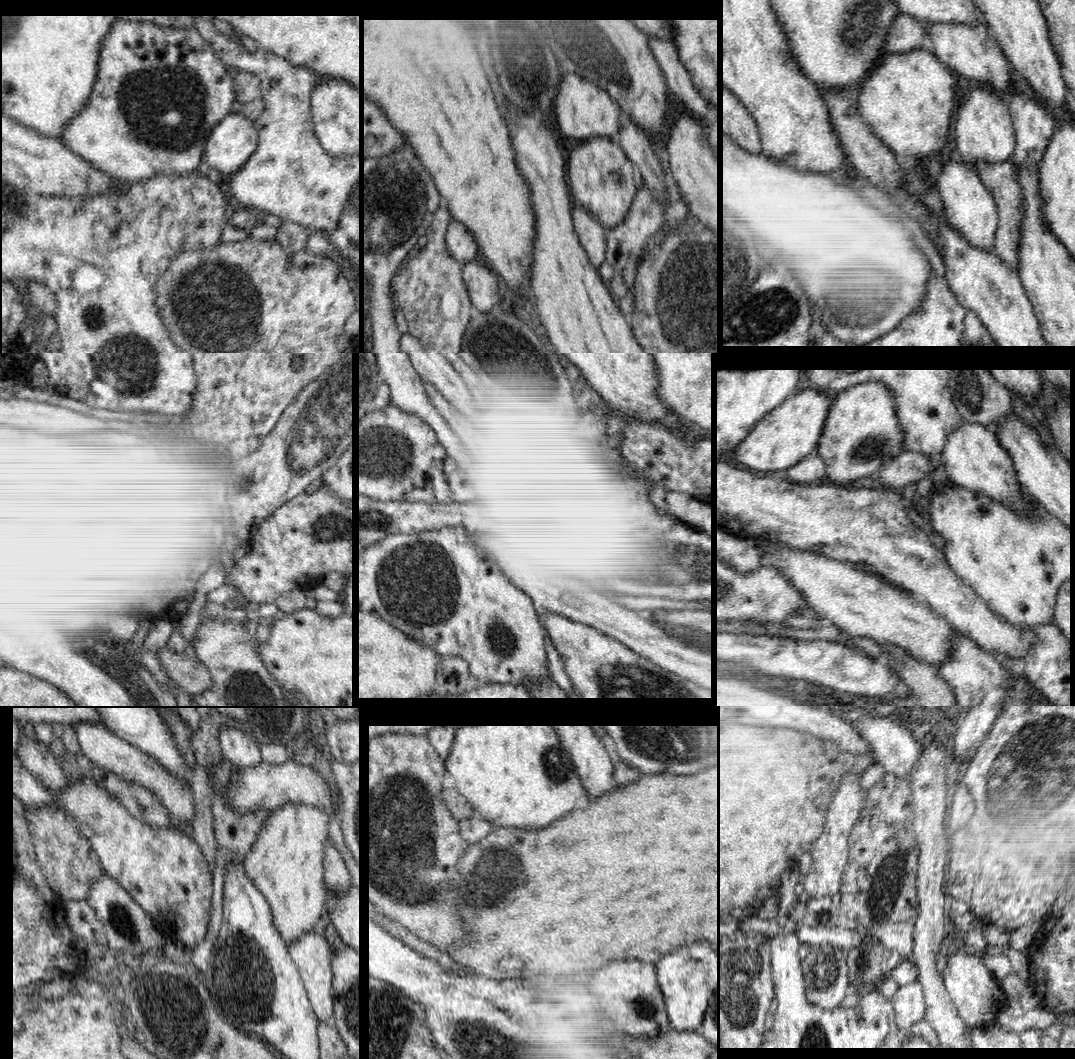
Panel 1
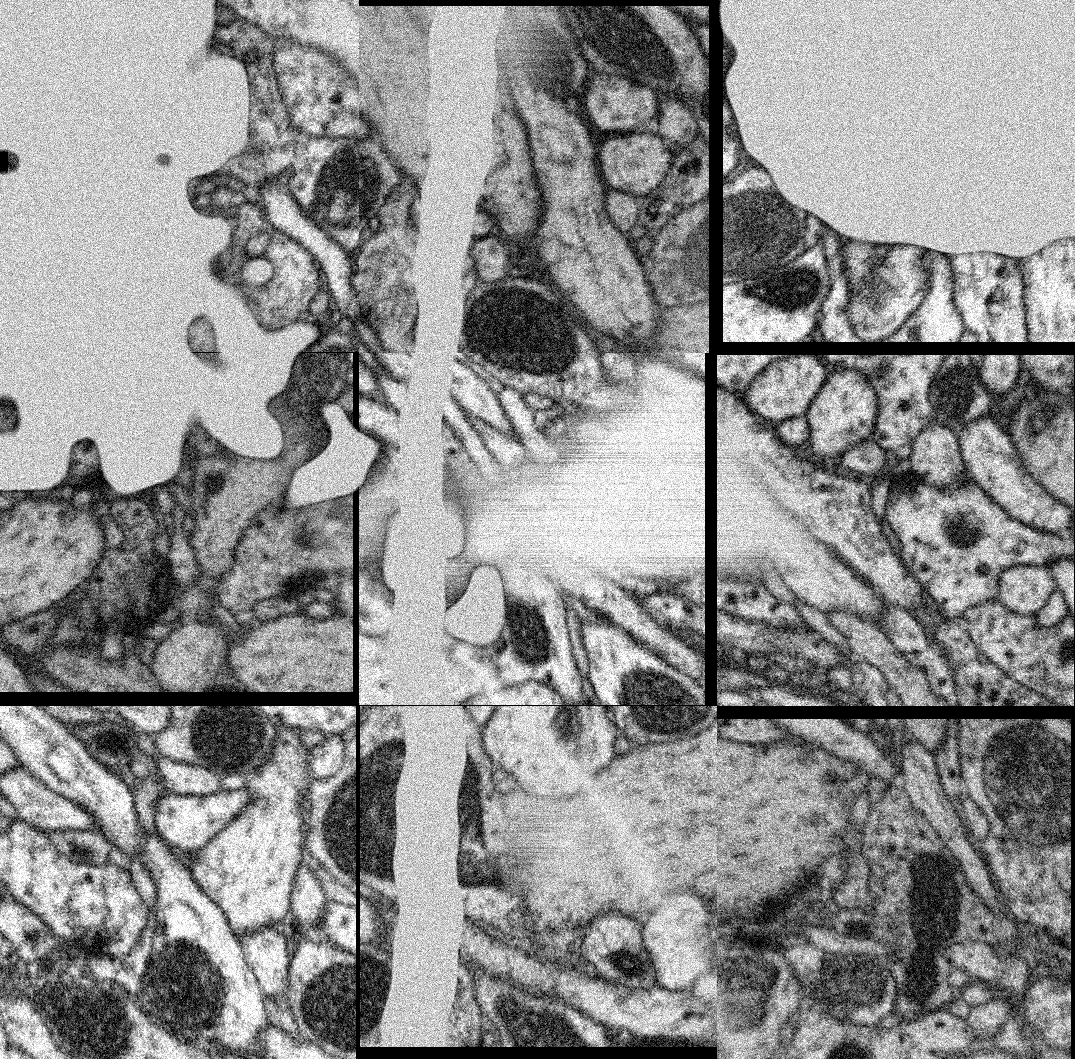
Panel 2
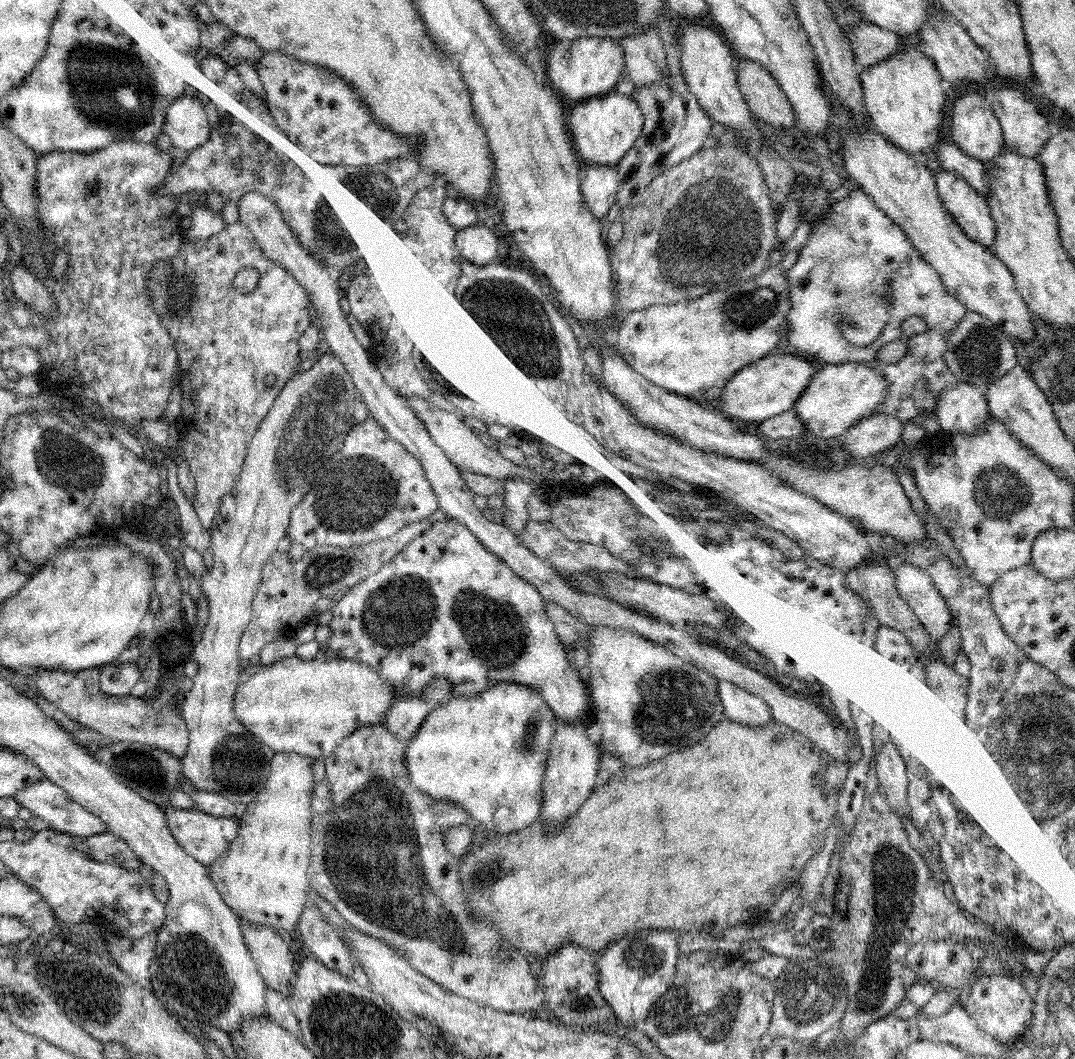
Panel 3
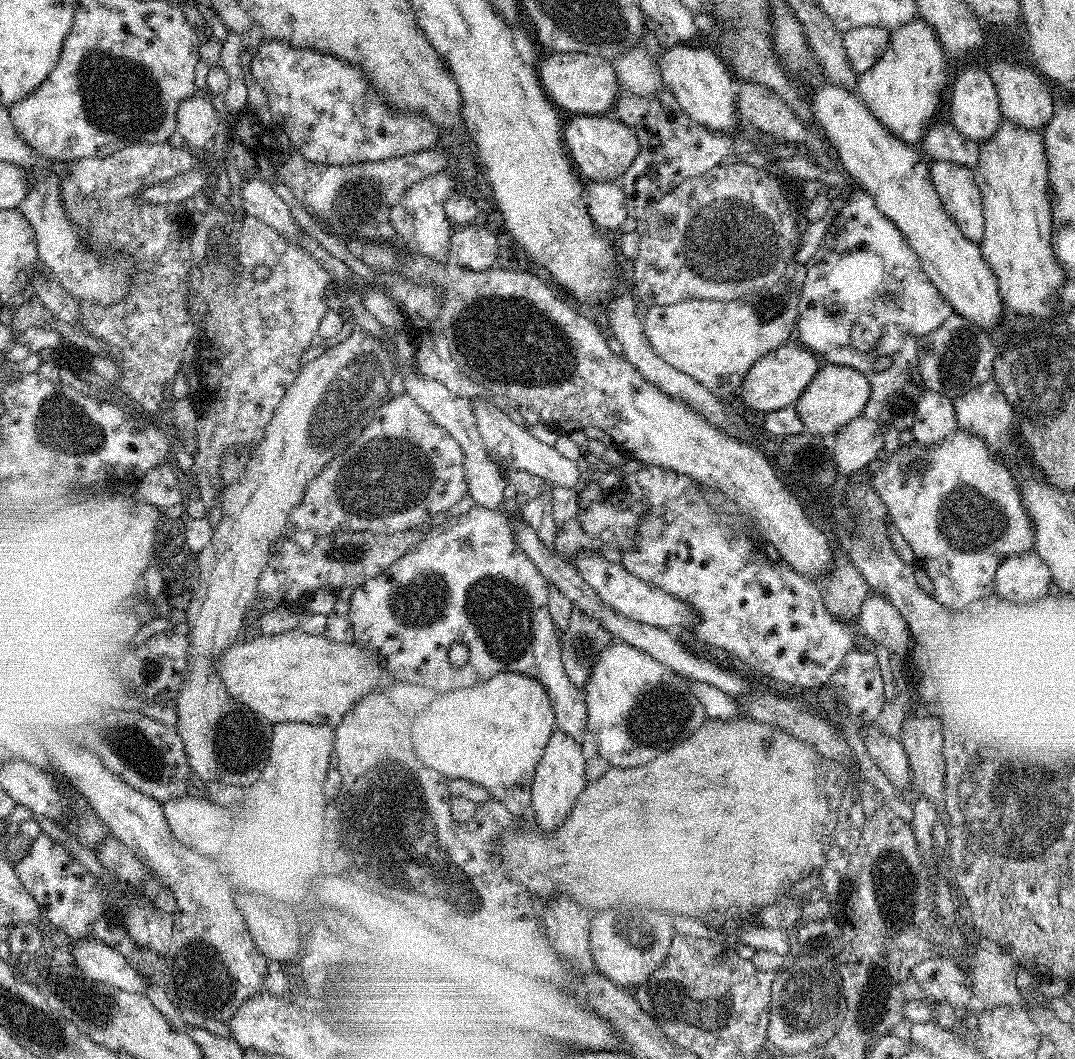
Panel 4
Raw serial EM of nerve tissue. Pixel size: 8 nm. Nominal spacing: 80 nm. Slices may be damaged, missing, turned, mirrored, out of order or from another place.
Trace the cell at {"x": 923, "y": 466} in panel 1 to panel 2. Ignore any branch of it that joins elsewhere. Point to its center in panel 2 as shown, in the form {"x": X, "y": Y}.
{"x": 867, "y": 457}

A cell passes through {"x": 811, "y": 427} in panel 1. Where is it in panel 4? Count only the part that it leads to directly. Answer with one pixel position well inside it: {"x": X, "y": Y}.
{"x": 776, "y": 380}

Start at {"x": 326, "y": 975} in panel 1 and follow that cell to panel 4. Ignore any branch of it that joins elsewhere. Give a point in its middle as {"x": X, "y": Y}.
{"x": 275, "y": 926}

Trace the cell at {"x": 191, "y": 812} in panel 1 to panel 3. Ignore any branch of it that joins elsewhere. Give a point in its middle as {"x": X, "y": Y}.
{"x": 47, "y": 801}

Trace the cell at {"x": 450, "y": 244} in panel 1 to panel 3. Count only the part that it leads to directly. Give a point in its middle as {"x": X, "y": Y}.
{"x": 461, "y": 214}

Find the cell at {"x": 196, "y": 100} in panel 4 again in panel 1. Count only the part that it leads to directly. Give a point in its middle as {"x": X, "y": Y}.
{"x": 232, "y": 142}

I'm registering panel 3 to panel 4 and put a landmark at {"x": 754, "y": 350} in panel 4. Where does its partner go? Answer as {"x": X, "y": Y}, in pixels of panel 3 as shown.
{"x": 728, "y": 359}

